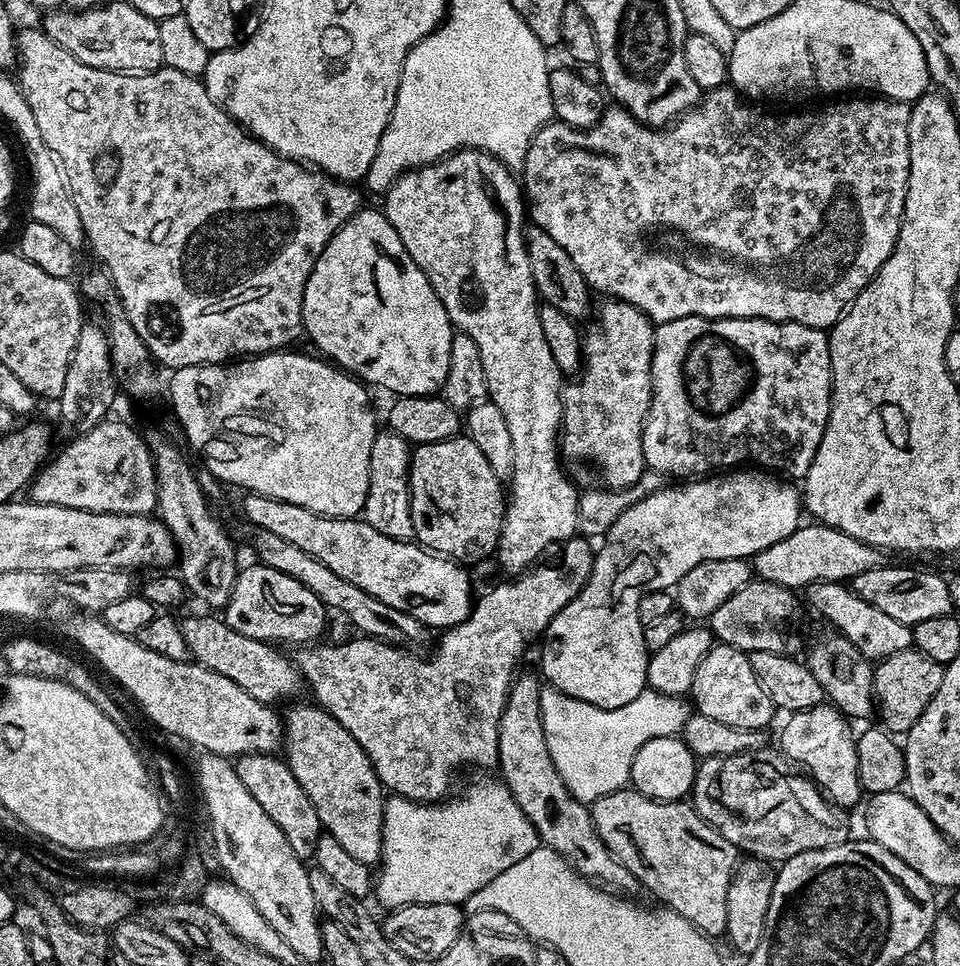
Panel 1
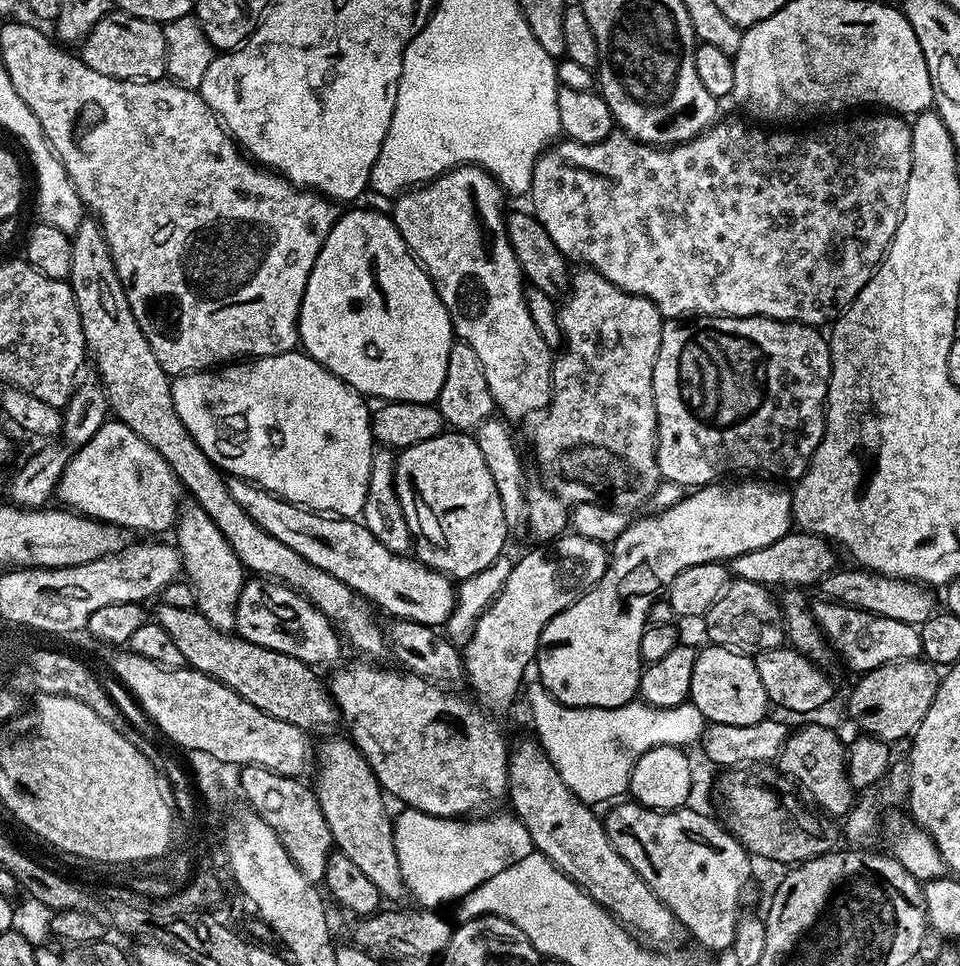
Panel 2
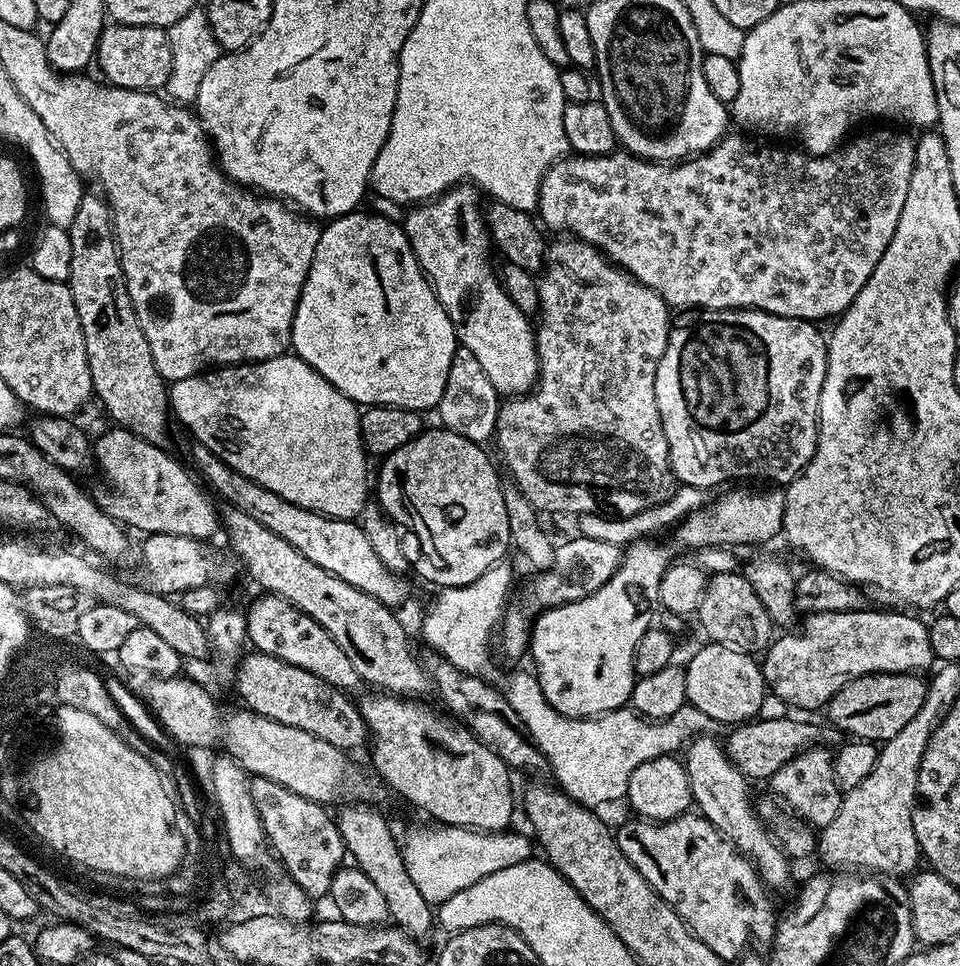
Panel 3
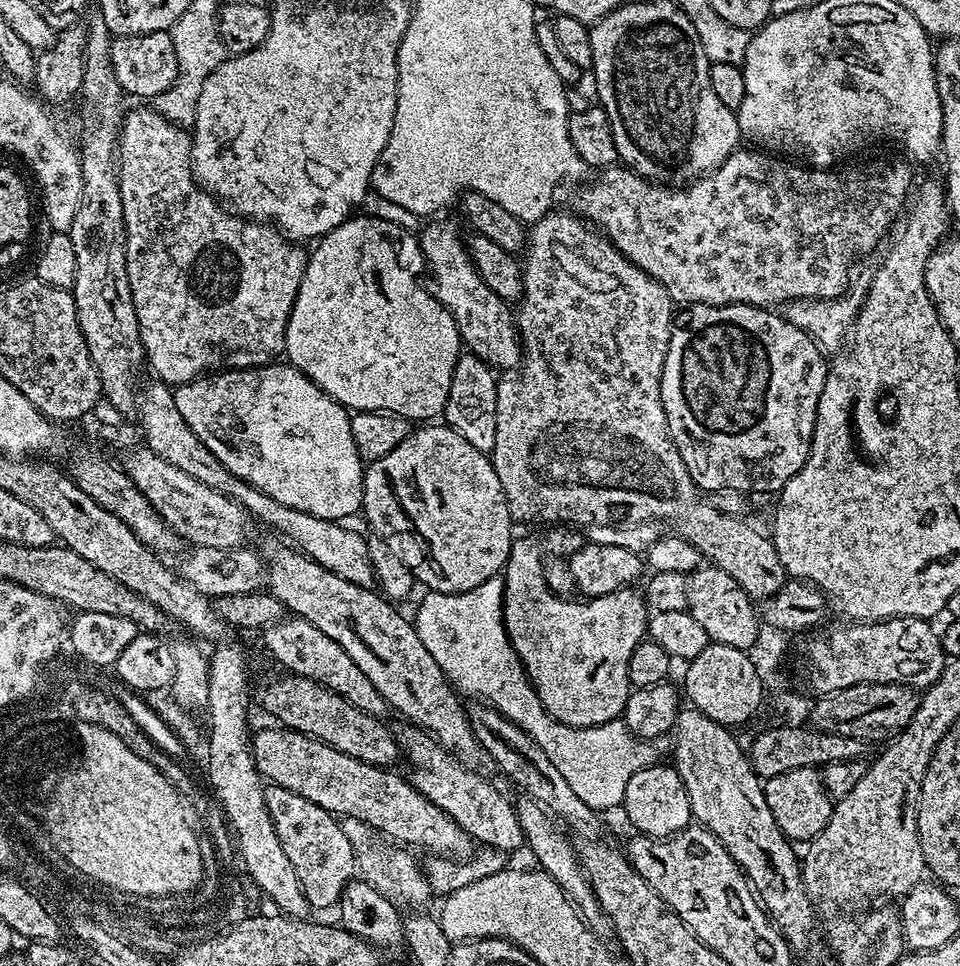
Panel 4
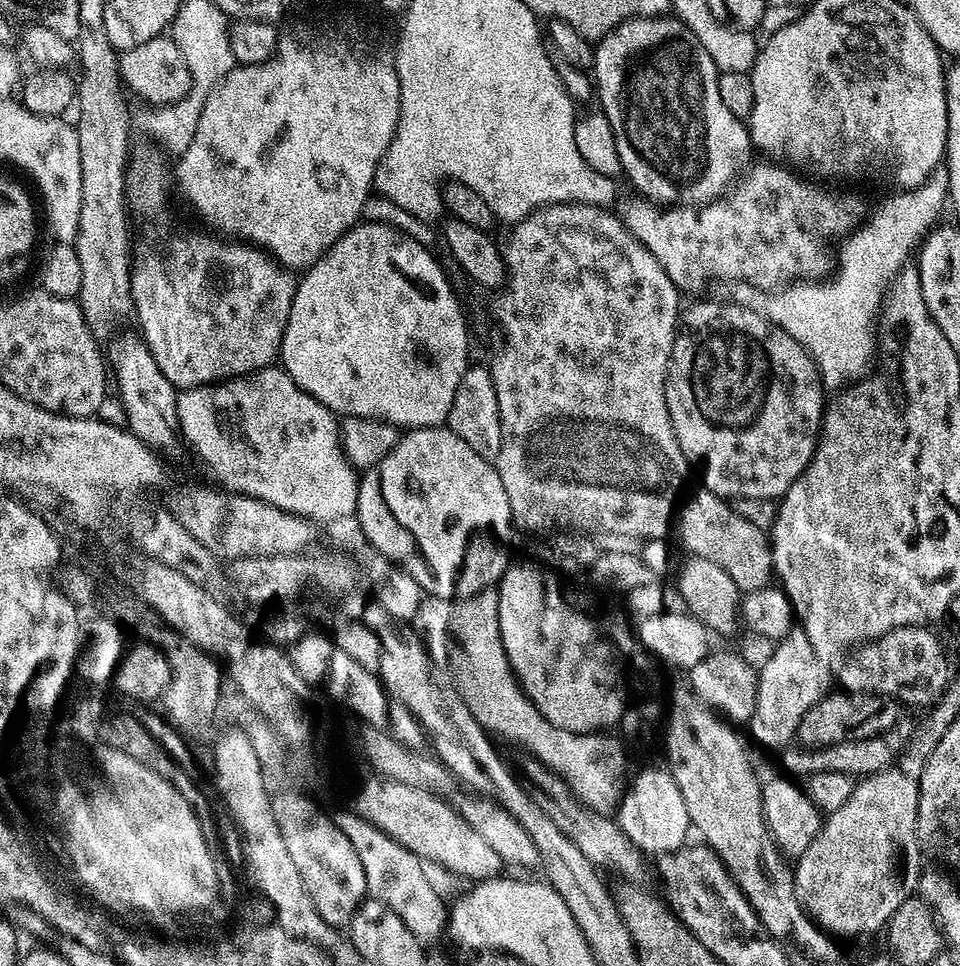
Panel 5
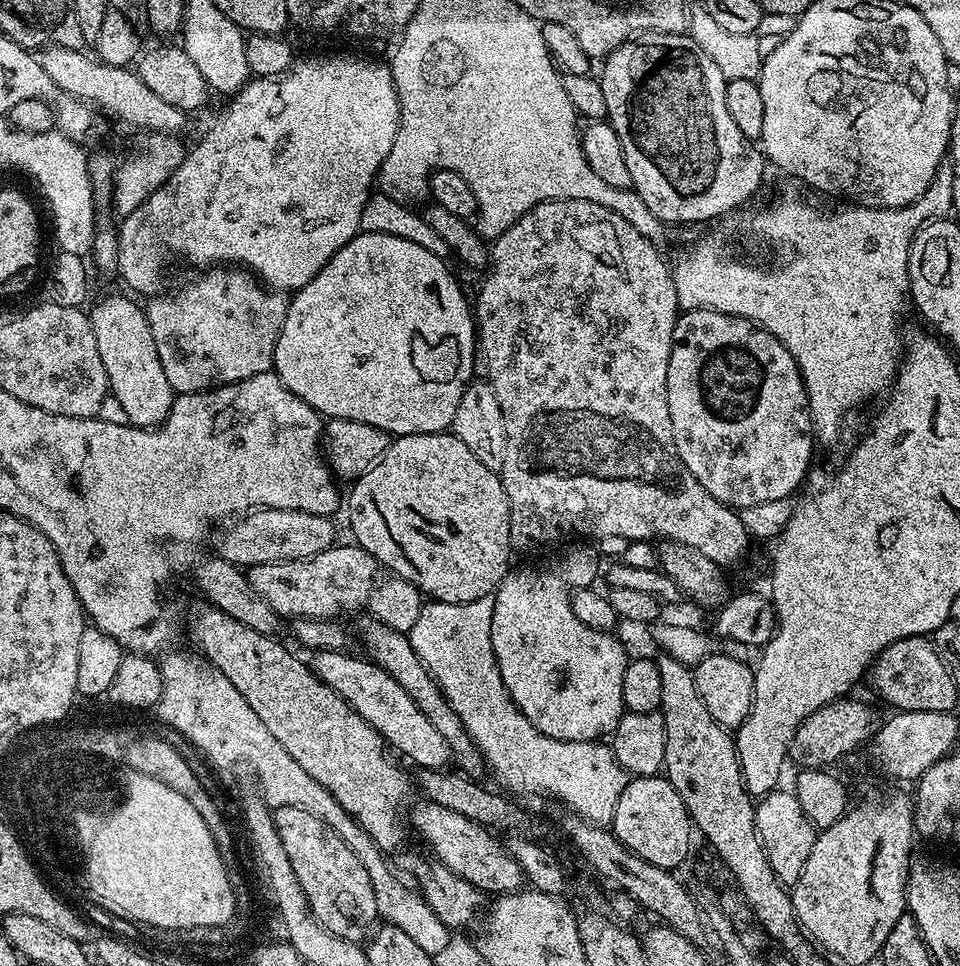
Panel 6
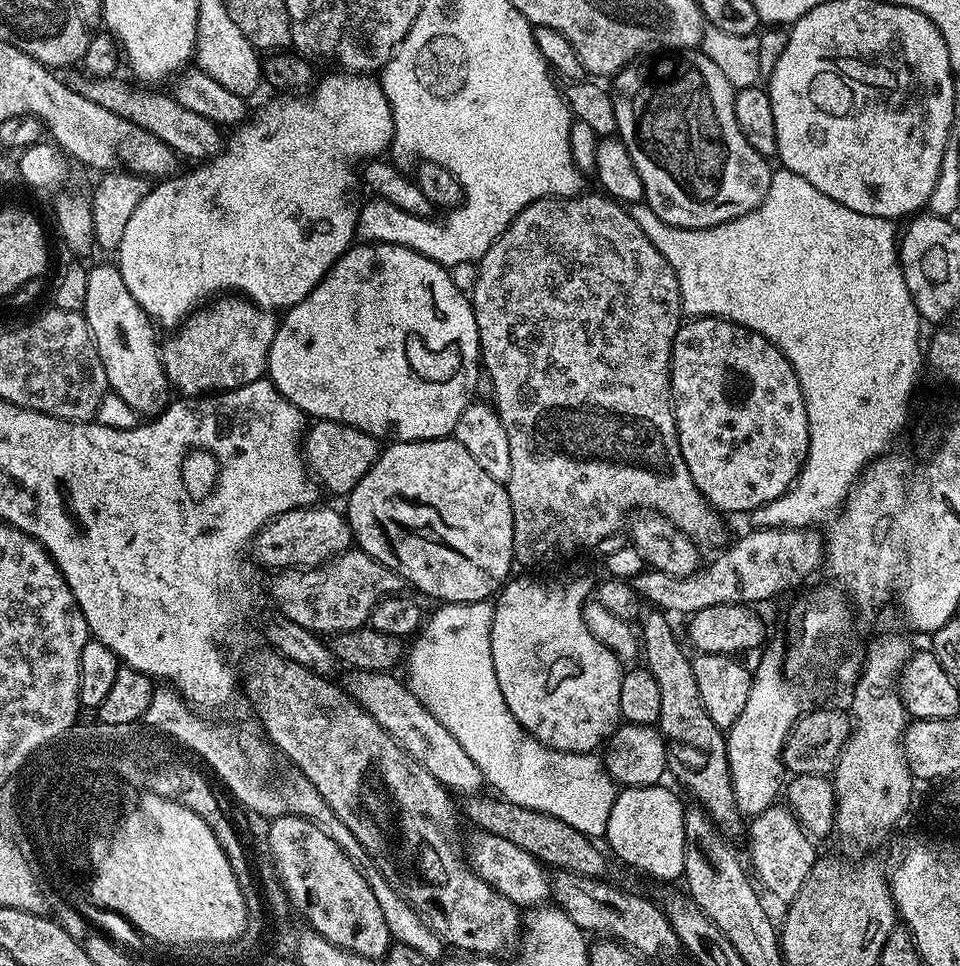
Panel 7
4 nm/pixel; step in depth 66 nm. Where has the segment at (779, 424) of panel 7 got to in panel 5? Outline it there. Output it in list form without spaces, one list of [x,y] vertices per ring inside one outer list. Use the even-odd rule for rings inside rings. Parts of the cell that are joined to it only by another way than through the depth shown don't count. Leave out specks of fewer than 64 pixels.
[[[700,300],[689,308],[687,305],[678,317],[664,393],[682,454],[698,473],[700,483],[723,500],[772,502],[783,497],[816,452],[826,407],[820,371],[797,340],[771,324],[755,307],[735,302],[719,304],[716,300]]]

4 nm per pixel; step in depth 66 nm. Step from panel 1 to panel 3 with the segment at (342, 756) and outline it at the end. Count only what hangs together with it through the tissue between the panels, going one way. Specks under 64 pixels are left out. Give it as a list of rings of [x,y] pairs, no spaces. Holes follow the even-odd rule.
[[[348,802],[339,809],[338,815],[335,817],[336,825],[340,831],[340,837],[344,839],[344,847],[347,855],[354,859],[355,867],[362,870],[362,874],[366,874],[366,878],[370,878],[370,882],[374,882],[374,886],[378,886],[378,891],[382,894],[382,898],[386,898],[386,906],[391,923],[398,928],[408,932],[413,938],[421,938],[431,930],[432,924],[434,928],[434,908],[426,902],[426,898],[422,898],[422,893],[418,891],[418,886],[414,886],[414,882],[410,878],[410,874],[404,865],[404,854],[402,851],[401,841],[396,840],[396,836],[392,833],[392,828],[388,825],[388,820],[379,812],[379,807],[373,806],[368,802]]]

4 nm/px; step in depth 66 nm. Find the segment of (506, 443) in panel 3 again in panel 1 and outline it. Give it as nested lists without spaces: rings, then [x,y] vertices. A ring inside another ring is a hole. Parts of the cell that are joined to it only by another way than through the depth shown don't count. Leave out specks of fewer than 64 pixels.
[[[601,299],[595,309],[596,325],[582,340],[584,363],[573,384],[562,388],[564,401],[564,423],[560,429],[558,447],[562,467],[581,489],[593,485],[605,489],[629,488],[645,472],[642,454],[642,432],[644,419],[652,401],[652,351],[654,350],[654,325],[642,310],[621,300]]]

